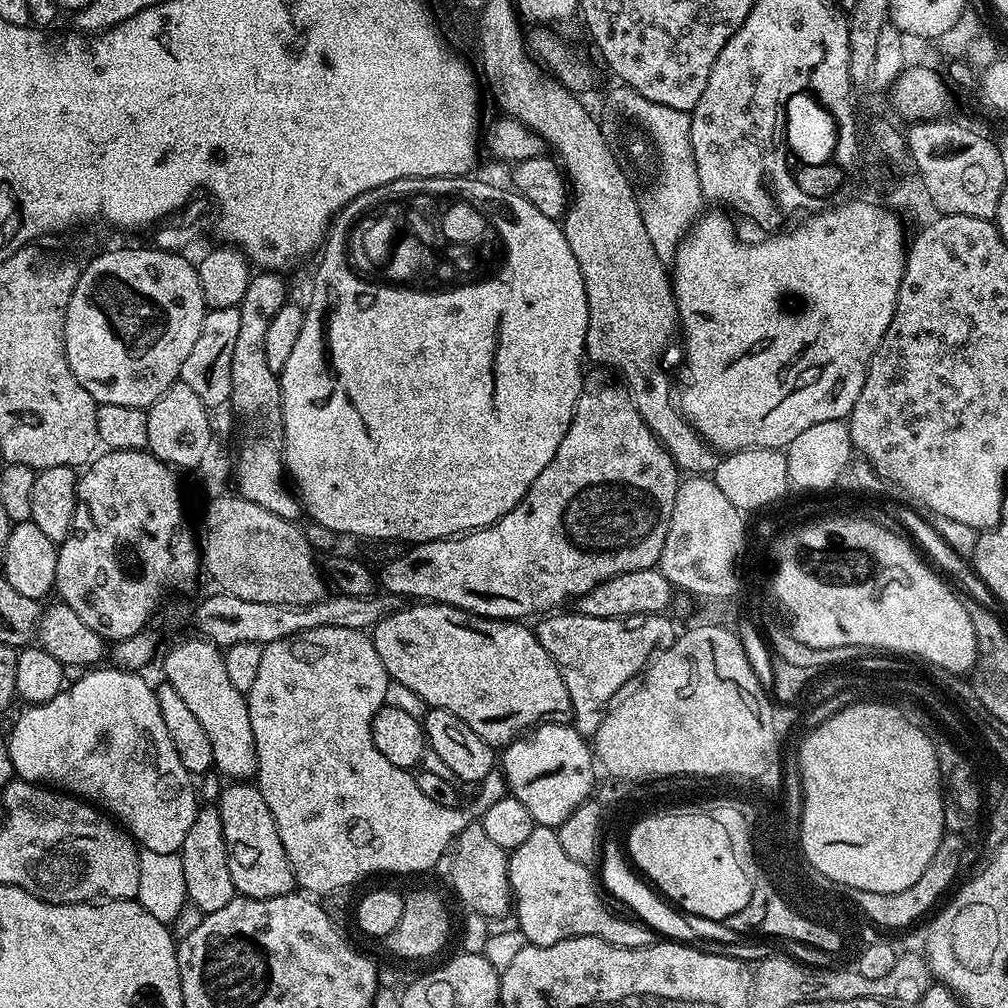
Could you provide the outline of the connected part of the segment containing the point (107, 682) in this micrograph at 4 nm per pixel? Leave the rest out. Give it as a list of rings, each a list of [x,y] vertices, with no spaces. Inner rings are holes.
[[[104,667],[85,671],[85,676],[73,684],[71,681],[46,702],[24,706],[12,724],[12,733],[6,736],[10,762],[19,779],[51,786],[103,810],[122,825],[141,849],[158,854],[179,853],[198,807],[194,777],[182,766],[182,758],[178,758],[178,750],[170,742],[162,710],[158,710],[156,688],[148,685],[139,671]]]

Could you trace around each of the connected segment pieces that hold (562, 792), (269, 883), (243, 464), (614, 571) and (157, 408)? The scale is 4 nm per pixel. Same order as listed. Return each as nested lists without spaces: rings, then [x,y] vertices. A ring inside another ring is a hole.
[[[571,723],[541,724],[527,734],[517,736],[502,752],[502,771],[509,793],[518,798],[518,802],[522,802],[526,810],[530,810],[541,828],[559,828],[562,822],[566,822],[566,818],[570,818],[570,814],[574,814],[579,804],[593,795],[592,764],[594,768],[594,752],[589,741]]]
[[[228,782],[220,792],[220,817],[222,838],[226,842],[226,858],[230,878],[237,893],[250,898],[278,898],[290,894],[297,887],[294,870],[286,858],[282,838],[278,838],[278,826],[274,826],[274,814],[266,806],[260,789],[252,782]]]
[[[272,270],[257,271],[249,279],[246,294],[239,306],[242,322],[238,338],[234,341],[234,362],[230,362],[230,409],[236,415],[236,424],[240,427],[240,441],[234,453],[234,482],[236,480],[235,491],[239,495],[245,496],[250,502],[258,502],[258,506],[266,506],[266,510],[278,514],[278,518],[296,522],[302,516],[302,509],[293,489],[285,483],[280,381],[277,373],[266,366],[264,353],[266,330],[274,314],[278,314],[278,310],[282,310],[282,306],[290,300],[288,288],[280,276],[283,275]]]
[[[589,383],[587,387],[583,389],[576,403],[576,409],[572,415],[572,421],[570,426],[566,430],[566,438],[562,438],[562,442],[558,446],[558,450],[554,454],[554,458],[550,458],[550,466],[546,466],[546,470],[542,470],[542,474],[538,474],[536,481],[530,486],[530,490],[527,492],[523,498],[518,502],[518,506],[514,506],[514,510],[510,510],[502,518],[498,518],[498,522],[494,522],[490,526],[485,528],[475,528],[473,532],[465,532],[459,536],[450,536],[447,540],[431,540],[425,544],[414,544],[411,545],[407,550],[409,552],[404,552],[401,556],[396,556],[388,565],[385,566],[381,572],[378,572],[378,584],[385,593],[391,594],[393,596],[399,596],[401,598],[407,598],[407,596],[413,596],[411,599],[416,602],[431,602],[433,604],[449,604],[455,608],[461,608],[467,612],[474,613],[475,616],[485,616],[491,620],[514,620],[517,622],[523,621],[524,616],[532,616],[531,618],[539,617],[541,614],[551,613],[553,610],[559,609],[561,606],[559,604],[564,604],[568,599],[573,596],[573,598],[579,598],[585,596],[590,590],[594,590],[602,583],[604,580],[609,580],[611,576],[617,576],[623,572],[633,572],[634,570],[646,570],[647,568],[657,567],[659,562],[659,556],[662,554],[663,543],[666,541],[667,530],[670,529],[671,515],[674,511],[674,498],[676,491],[679,490],[679,486],[682,481],[681,473],[676,467],[676,463],[672,461],[668,452],[660,443],[655,434],[650,430],[650,426],[646,426],[646,422],[642,422],[642,414],[638,414],[638,410],[634,410],[634,402],[630,402],[627,392],[624,391],[623,387],[619,383],[616,384],[592,384]]]
[[[177,382],[171,384],[154,403],[148,405],[146,411],[146,427],[150,434],[147,451],[173,469],[199,469],[203,455],[214,444],[212,424],[208,421],[210,410],[204,405],[202,398],[198,398],[198,394],[190,390],[190,386]]]

